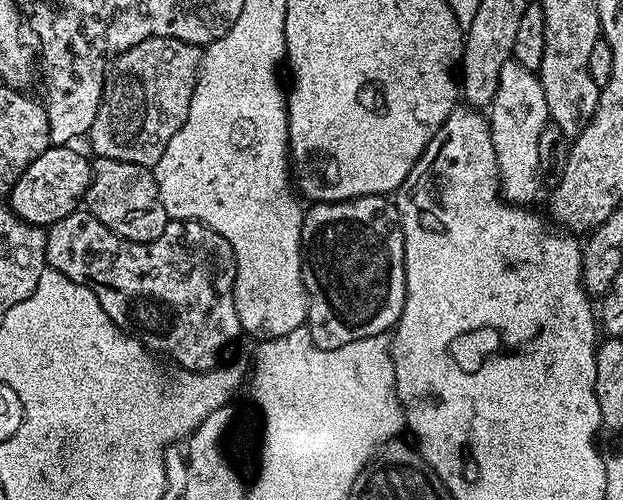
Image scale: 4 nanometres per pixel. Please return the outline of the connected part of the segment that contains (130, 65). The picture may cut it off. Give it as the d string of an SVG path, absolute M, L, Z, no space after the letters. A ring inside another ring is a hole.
M150 37L117 55L105 74L104 101L98 105L94 125L90 125L86 136L87 142L92 142L91 154L155 168L158 157L162 157L166 145L170 145L170 137L182 129L186 113L190 113L190 97L194 93L196 75L200 72L201 54L197 44L170 37Z

